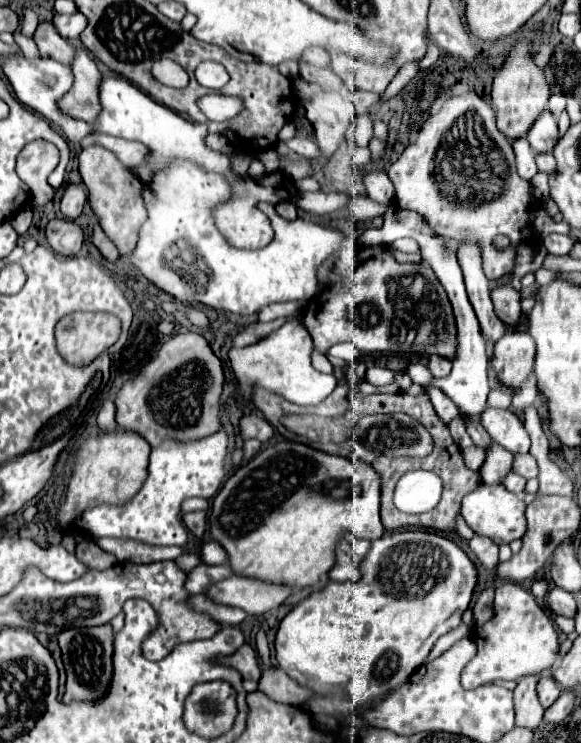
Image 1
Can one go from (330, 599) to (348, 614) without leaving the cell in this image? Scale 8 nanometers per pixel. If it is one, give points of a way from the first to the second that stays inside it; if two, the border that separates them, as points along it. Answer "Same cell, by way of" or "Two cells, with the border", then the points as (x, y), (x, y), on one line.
Same cell, by way of (348, 611)

